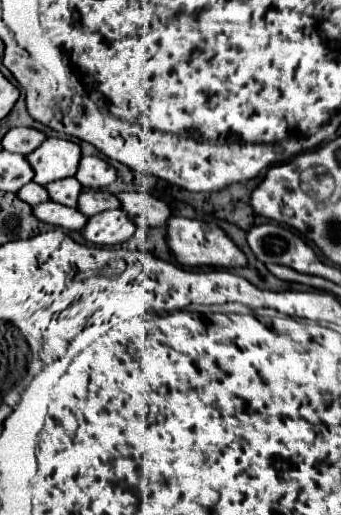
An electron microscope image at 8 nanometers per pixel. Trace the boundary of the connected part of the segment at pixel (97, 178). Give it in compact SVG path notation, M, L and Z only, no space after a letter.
M89 155L83 157L79 163L79 171L75 175L79 179L79 183L83 187L91 187L91 189L101 189L111 185L117 179L117 171L101 157L97 155Z

